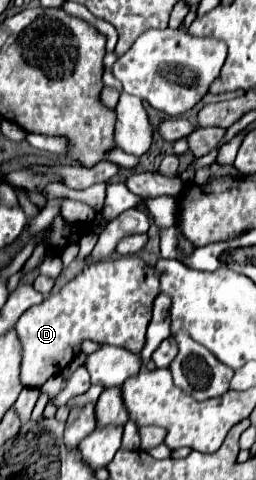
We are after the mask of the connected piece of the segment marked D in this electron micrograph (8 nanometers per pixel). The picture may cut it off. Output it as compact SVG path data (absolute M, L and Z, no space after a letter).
M114 257L84 267L56 295L30 307L16 323L22 345L20 381L24 387L40 387L78 355L82 339L142 351L146 327L152 317L152 303L158 295L158 273L140 257Z

